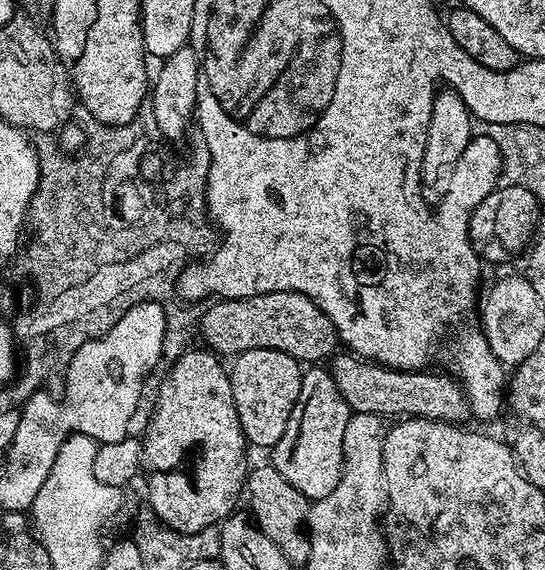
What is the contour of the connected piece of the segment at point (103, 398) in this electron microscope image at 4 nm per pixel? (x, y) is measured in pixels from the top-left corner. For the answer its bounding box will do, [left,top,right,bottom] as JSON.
[61,301,164,444]

